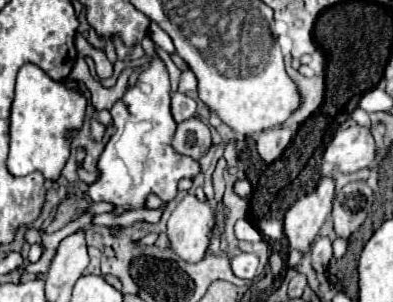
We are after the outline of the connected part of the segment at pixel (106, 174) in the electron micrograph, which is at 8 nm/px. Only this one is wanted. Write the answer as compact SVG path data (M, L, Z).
M150 36L142 40L144 54L150 58L150 66L140 72L134 86L126 90L126 94L116 100L110 108L114 120L114 136L106 144L100 160L100 180L90 186L90 198L94 202L112 202L116 204L116 212L136 210L144 204L148 194L156 194L162 200L172 200L176 196L178 180L196 178L200 174L200 164L188 156L180 156L170 146L172 136L176 132L176 122L170 114L170 80L166 64L156 54L154 42Z

